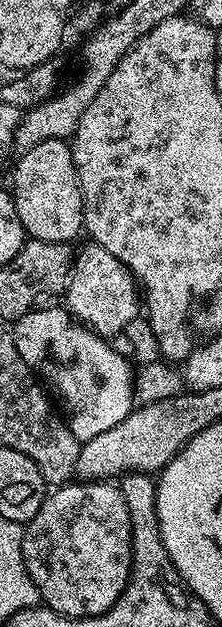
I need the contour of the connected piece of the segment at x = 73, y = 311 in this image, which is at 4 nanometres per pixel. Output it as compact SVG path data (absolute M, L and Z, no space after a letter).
M86 243L82 250L77 250L74 258L74 268L70 271L70 282L64 294L64 305L75 321L82 322L86 328L100 337L114 339L117 333L119 336L125 331L132 319L140 316L140 289L132 274L124 267L124 263L120 263L120 259L104 251L104 247Z

